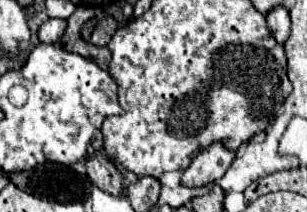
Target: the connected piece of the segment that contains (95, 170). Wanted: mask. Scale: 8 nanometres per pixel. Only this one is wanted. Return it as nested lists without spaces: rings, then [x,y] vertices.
[[[96,151],[94,157],[88,157],[84,161],[84,165],[86,165],[90,181],[96,187],[100,187],[102,191],[108,191],[112,195],[120,195],[122,193],[122,175],[102,151]]]

